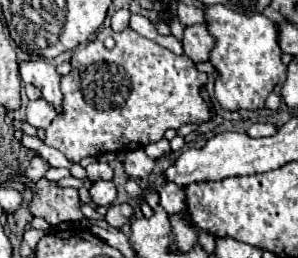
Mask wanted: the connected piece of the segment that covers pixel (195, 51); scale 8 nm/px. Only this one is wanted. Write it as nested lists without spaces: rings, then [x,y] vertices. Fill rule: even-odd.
[[[190,25],[184,29],[184,53],[194,63],[204,63],[210,59],[210,49],[214,47],[214,37],[210,37],[204,25]]]

